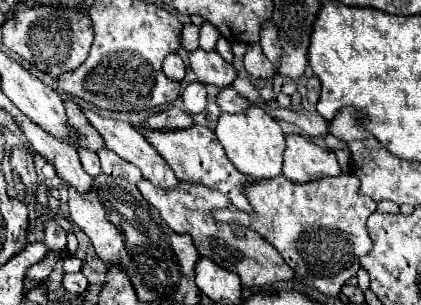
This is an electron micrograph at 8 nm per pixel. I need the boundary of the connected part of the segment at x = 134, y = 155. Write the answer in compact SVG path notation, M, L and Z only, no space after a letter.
M80 107L80 109L82 109L82 113L86 115L86 119L90 121L90 125L102 135L102 139L104 139L104 143L106 143L106 149L114 151L116 155L120 155L120 157L126 159L128 163L136 165L136 167L142 171L142 175L144 175L148 181L152 181L154 185L166 187L166 189L176 187L178 179L174 177L174 171L168 167L168 163L166 163L156 151L152 151L152 145L150 145L150 143L148 143L148 141L146 141L132 125L130 125L130 123L118 121L118 119L106 119L106 117L100 117L100 115L92 113L92 109L86 109L86 107Z

